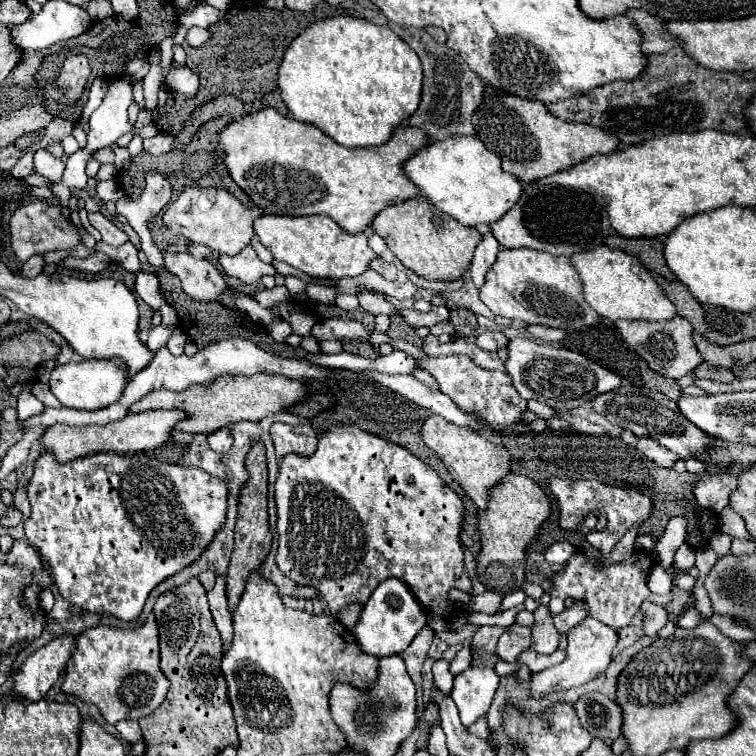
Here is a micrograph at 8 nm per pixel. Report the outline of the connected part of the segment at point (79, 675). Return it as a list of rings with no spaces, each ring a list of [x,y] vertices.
[[[151,614],[147,622],[137,628],[123,630],[113,626],[95,626],[83,630],[77,638],[77,650],[73,652],[67,664],[61,690],[81,700],[93,702],[101,710],[107,724],[117,724],[121,720],[139,720],[143,716],[149,716],[165,700],[165,694],[169,690],[169,680],[159,668],[159,630],[155,616]]]

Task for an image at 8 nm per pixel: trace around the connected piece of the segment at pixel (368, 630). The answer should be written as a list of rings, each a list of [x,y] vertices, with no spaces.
[[[389,578],[381,582],[371,594],[371,598],[365,602],[365,608],[361,612],[359,624],[355,626],[353,634],[359,640],[363,652],[373,656],[385,656],[385,654],[391,656],[403,652],[425,624],[427,624],[425,608],[421,608],[411,588],[397,578]]]

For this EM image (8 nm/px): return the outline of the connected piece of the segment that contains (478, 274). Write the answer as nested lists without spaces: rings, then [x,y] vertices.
[[[483,234],[481,242],[477,244],[475,248],[475,254],[473,254],[473,262],[471,262],[471,268],[469,268],[469,276],[473,280],[473,284],[477,288],[481,288],[483,284],[483,278],[485,278],[485,272],[493,266],[493,262],[497,260],[497,252],[499,252],[499,242],[489,234]]]

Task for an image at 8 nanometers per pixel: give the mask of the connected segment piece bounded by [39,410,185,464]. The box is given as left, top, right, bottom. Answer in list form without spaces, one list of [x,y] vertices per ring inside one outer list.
[[[149,410],[141,414],[127,414],[123,420],[107,424],[107,426],[81,426],[81,428],[69,428],[69,426],[49,426],[45,428],[43,436],[39,438],[41,448],[45,452],[53,452],[55,460],[65,464],[75,458],[97,454],[97,452],[117,452],[117,454],[133,454],[141,450],[155,450],[163,442],[169,440],[169,432],[173,430],[173,424],[177,424],[183,416],[179,410]]]

